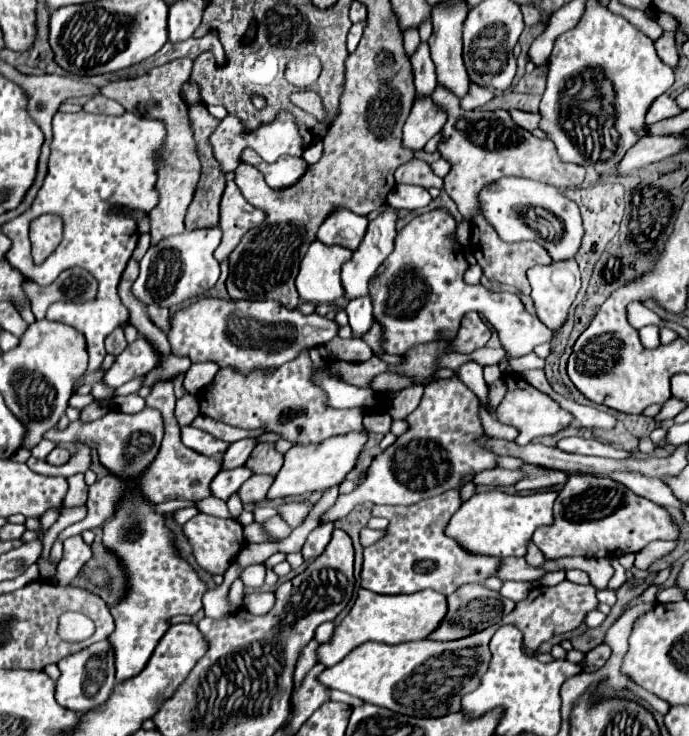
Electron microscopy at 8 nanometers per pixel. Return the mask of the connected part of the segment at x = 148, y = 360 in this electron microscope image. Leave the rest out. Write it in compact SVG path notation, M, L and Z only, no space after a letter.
M139 336L133 344L129 344L113 362L113 366L105 372L105 382L111 388L119 388L133 376L147 374L153 366L159 364L157 348L143 336Z

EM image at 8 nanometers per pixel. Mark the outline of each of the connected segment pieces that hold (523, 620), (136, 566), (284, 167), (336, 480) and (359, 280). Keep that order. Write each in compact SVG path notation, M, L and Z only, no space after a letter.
M563 580L561 584L553 586L553 588L543 588L537 586L529 592L529 596L523 602L517 602L515 610L505 618L505 624L513 624L523 632L523 640L529 652L535 652L539 648L539 644L543 640L549 640L555 634L565 634L575 630L585 614L589 610L597 608L597 598L595 598L595 588L589 586L581 586L581 584L573 584L569 580Z
M131 494L131 500L115 512L115 518L103 526L103 542L123 560L129 572L129 592L123 602L111 608L115 618L115 632L109 636L115 648L117 682L125 682L137 676L149 662L155 646L169 628L169 618L175 614L195 614L201 608L201 598L207 590L197 572L175 554L171 530L165 528L163 516L151 512L153 504L139 500Z
M245 150L241 154L241 158L243 158L243 162L257 164L257 168L265 176L265 182L275 190L292 186L307 170L307 162L303 158L295 158L295 156L281 156L277 162L269 164L263 158L259 158L259 154L255 150Z
M351 432L351 436L333 436L323 440L323 444L311 444L307 448L293 446L289 452L285 452L283 468L275 476L275 482L271 484L267 498L275 500L285 496L301 496L341 484L345 480L345 474L355 466L357 456L365 442L367 442L367 432L357 432L357 434Z
M387 206L375 220L369 222L369 228L353 252L351 260L343 264L341 268L341 280L345 288L345 296L359 298L369 292L367 284L369 278L377 272L377 268L383 264L387 254L391 254L393 240L395 240L395 226L399 220L399 210L393 206Z

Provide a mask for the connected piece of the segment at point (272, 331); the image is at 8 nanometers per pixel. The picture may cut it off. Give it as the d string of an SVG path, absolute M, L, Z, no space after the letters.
M203 298L171 318L169 344L177 356L189 356L191 362L215 360L221 368L233 366L239 372L255 368L277 368L297 356L303 348L329 342L339 332L339 324L319 314L301 314L287 310L275 300L219 300Z

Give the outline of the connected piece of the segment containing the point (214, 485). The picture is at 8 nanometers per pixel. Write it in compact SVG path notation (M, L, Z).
M245 466L243 468L235 468L235 470L229 470L229 472L219 472L213 482L211 482L211 494L219 500L227 500L231 494L235 494L241 484L251 476L251 470L247 470Z

